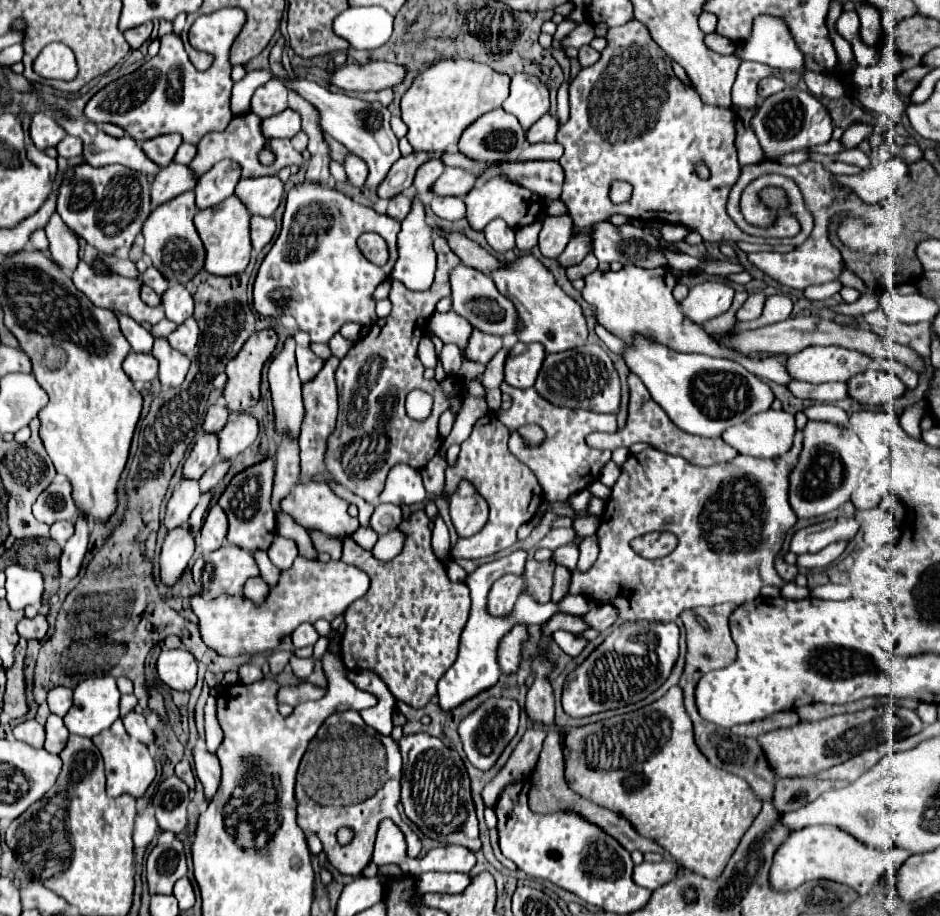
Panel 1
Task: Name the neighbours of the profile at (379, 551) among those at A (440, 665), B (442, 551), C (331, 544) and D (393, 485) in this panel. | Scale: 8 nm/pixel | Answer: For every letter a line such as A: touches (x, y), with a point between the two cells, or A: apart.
A: touches (396, 554)
B: apart
C: apart
D: apart

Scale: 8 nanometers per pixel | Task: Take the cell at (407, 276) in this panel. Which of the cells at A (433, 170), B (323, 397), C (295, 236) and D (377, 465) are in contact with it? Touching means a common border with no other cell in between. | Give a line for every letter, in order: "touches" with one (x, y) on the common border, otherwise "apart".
A: touches (417, 192)
B: apart
C: touches (396, 249)
D: touches (434, 272)

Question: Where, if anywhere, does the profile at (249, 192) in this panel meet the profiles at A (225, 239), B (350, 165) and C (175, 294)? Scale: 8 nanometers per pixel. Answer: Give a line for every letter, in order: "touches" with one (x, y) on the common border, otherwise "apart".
A: touches (242, 203)
B: apart
C: apart

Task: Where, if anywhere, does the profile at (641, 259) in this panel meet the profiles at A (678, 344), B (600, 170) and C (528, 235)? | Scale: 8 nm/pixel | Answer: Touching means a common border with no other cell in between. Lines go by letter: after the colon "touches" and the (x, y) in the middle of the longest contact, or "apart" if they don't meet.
A: touches (644, 267)
B: touches (599, 221)
C: apart

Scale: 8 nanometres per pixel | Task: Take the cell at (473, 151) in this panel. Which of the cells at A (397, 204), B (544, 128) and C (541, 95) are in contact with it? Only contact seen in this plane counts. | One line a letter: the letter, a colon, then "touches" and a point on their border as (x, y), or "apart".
A: apart
B: touches (525, 136)
C: touches (513, 116)

